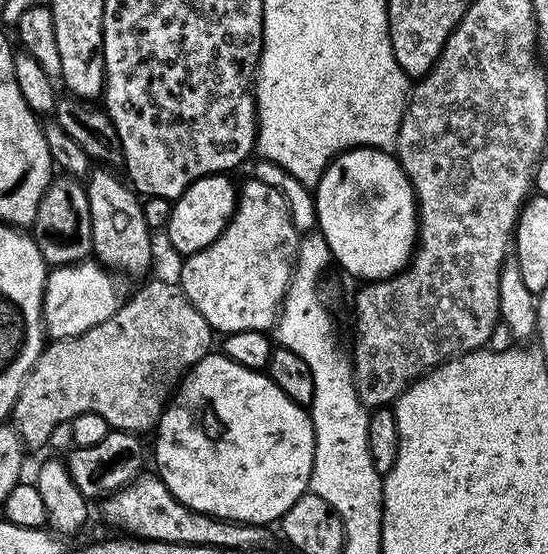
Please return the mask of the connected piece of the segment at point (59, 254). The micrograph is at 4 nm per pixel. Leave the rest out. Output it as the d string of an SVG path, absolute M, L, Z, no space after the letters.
M67 174L53 175L47 190L42 194L42 202L38 202L30 232L42 258L49 266L79 264L80 261L89 259L92 256L94 226L90 226L90 198L87 187L77 177Z

